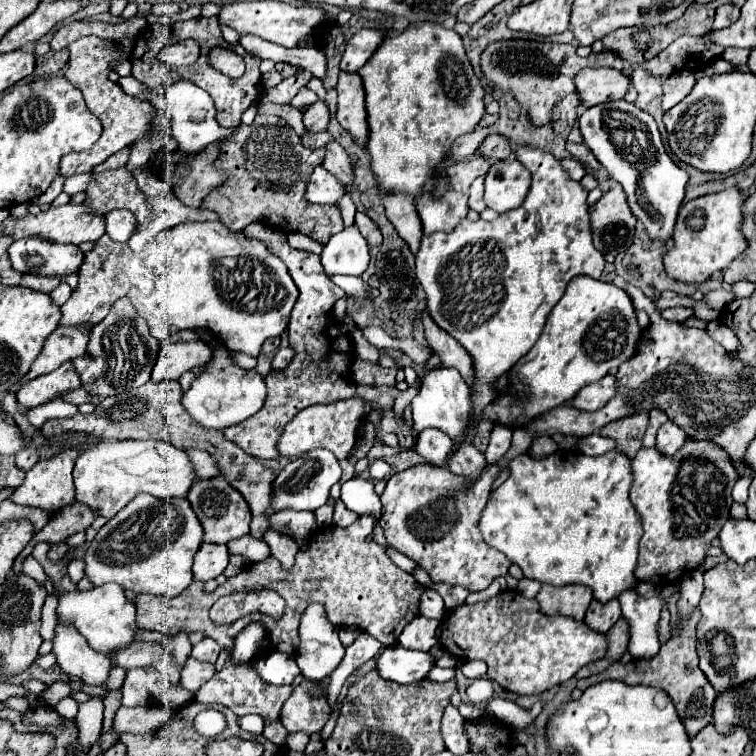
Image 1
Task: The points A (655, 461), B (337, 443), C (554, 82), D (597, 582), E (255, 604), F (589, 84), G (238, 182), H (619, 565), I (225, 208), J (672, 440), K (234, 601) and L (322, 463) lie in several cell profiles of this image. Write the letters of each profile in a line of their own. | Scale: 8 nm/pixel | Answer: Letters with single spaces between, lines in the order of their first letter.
A
B
C
D H
E K
F
G I
J
L

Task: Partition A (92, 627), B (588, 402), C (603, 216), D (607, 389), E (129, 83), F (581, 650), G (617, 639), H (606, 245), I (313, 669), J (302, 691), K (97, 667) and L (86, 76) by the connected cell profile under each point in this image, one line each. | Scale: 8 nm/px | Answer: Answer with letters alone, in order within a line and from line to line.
A
B D
C H
E
F
G
I
J
K
L

